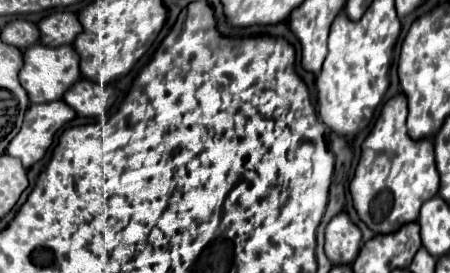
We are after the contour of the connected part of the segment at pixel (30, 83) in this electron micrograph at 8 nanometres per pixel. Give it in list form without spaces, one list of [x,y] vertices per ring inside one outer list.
[[[34,44],[24,52],[24,68],[20,70],[20,84],[26,90],[28,98],[32,104],[42,104],[42,102],[52,102],[60,100],[64,92],[80,78],[80,68],[78,68],[78,54],[72,46],[42,46]]]

